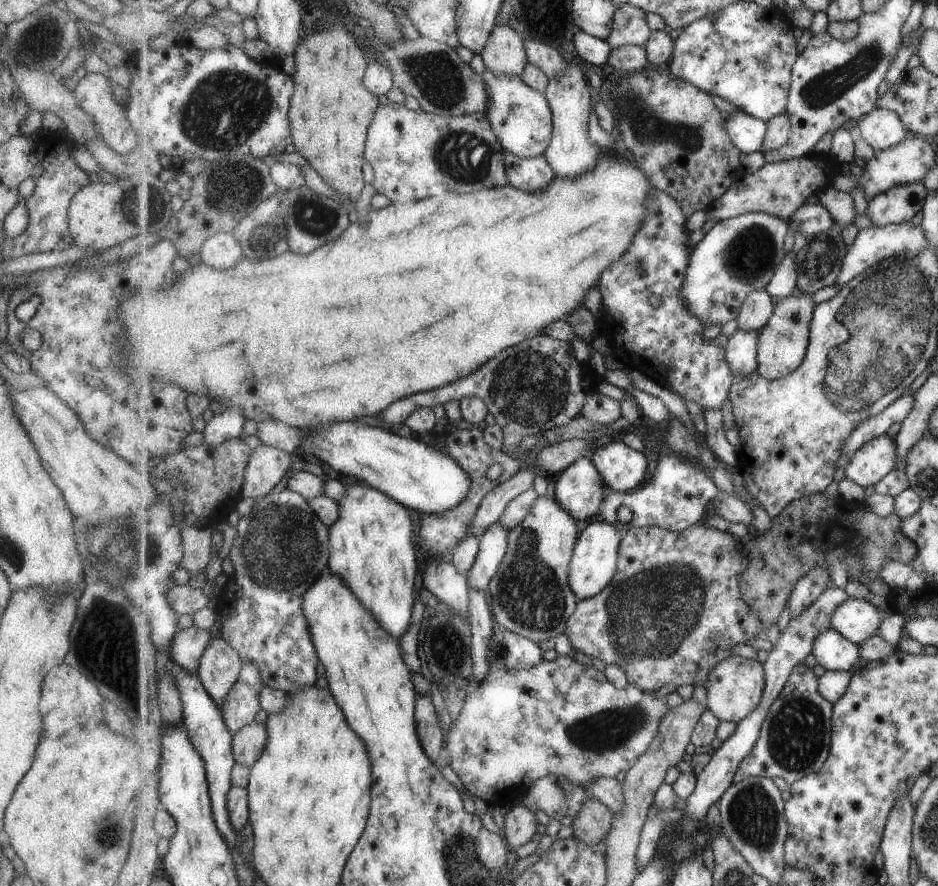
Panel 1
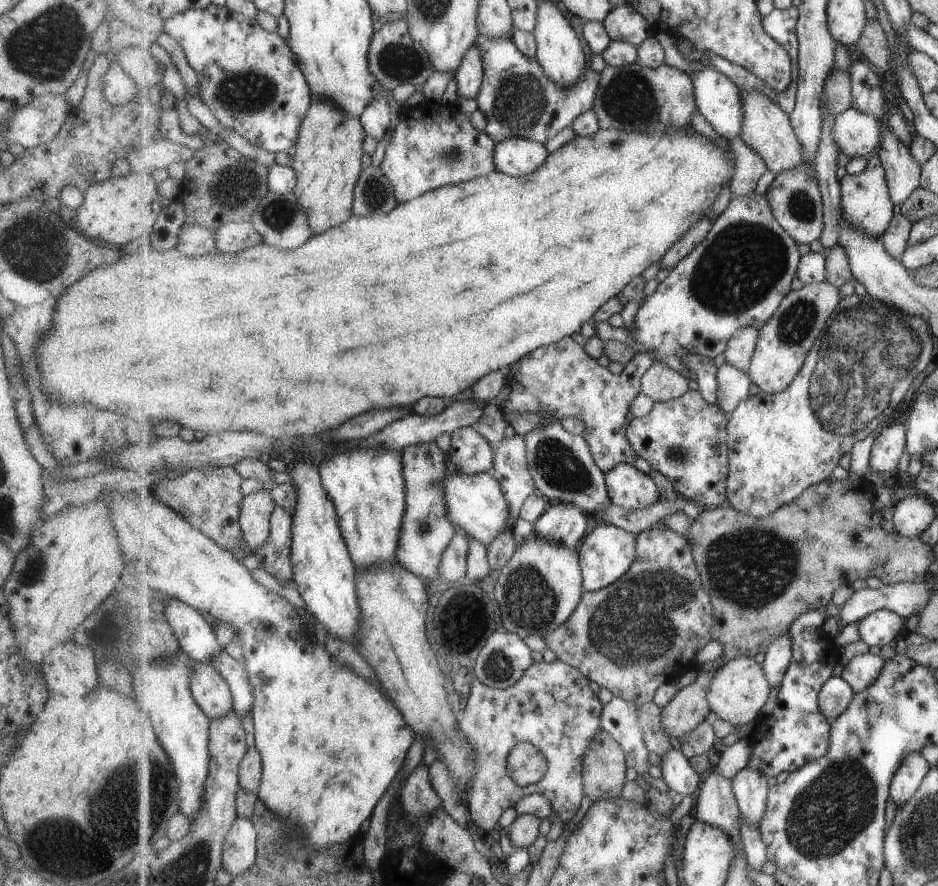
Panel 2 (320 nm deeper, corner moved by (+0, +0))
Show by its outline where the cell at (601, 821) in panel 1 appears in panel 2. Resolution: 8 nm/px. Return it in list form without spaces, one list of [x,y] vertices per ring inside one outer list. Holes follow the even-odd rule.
[[[599,730],[585,754],[584,793],[593,803],[619,798],[627,783],[627,768],[626,754],[619,742],[607,730]]]

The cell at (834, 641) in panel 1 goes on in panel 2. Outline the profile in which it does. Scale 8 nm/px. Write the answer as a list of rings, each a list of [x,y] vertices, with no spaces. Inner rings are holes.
[[[860,654],[847,663],[842,671],[842,678],[853,686],[855,693],[861,692],[881,676],[885,662],[879,655]]]

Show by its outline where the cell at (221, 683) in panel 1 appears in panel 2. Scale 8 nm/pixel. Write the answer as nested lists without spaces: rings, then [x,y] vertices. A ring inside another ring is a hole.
[[[168,598],[159,609],[162,617],[177,632],[181,649],[190,657],[201,661],[213,660],[225,647],[215,638],[216,630],[212,620],[206,615],[178,599]]]

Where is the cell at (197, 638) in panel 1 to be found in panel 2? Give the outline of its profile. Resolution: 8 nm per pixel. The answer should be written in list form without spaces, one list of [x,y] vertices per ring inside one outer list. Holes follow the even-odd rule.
[[[198,658],[193,662],[195,670],[191,674],[191,691],[195,701],[211,720],[225,718],[234,710],[233,692],[229,682],[211,662]]]

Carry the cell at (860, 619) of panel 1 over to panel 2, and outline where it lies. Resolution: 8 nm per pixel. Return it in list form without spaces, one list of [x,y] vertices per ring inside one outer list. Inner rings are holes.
[[[880,609],[866,618],[859,624],[861,640],[868,646],[881,648],[885,645],[893,645],[895,638],[905,626],[906,618],[901,617],[888,609]]]

